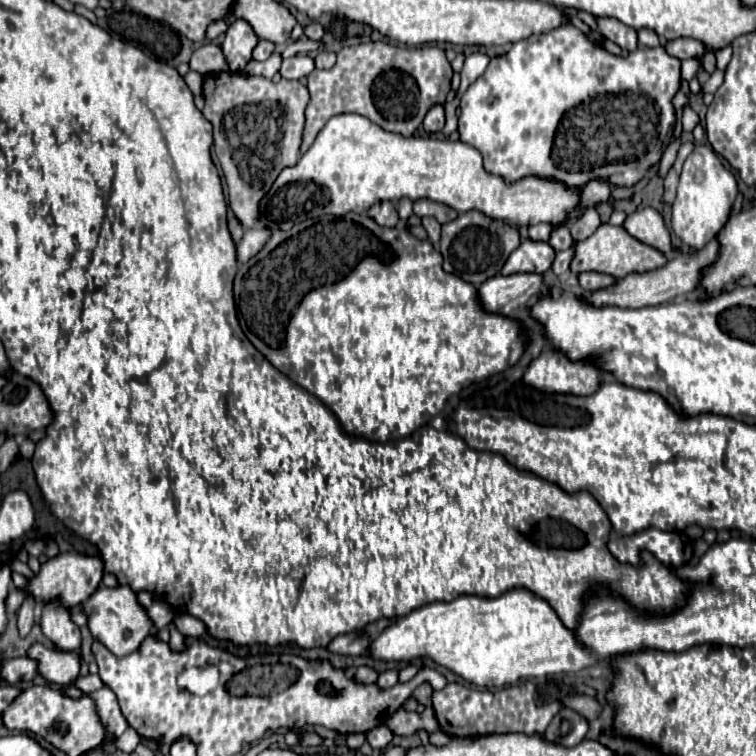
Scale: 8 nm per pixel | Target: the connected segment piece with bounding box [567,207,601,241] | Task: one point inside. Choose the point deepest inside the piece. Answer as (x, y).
(587, 224)

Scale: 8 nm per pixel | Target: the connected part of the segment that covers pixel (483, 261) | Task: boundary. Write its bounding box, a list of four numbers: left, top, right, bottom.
[441,211,519,287]

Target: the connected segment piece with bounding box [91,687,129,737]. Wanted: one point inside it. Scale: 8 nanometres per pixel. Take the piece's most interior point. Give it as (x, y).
(107, 705)

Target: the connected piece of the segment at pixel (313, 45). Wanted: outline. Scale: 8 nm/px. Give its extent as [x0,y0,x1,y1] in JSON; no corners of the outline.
[283,37,323,57]

